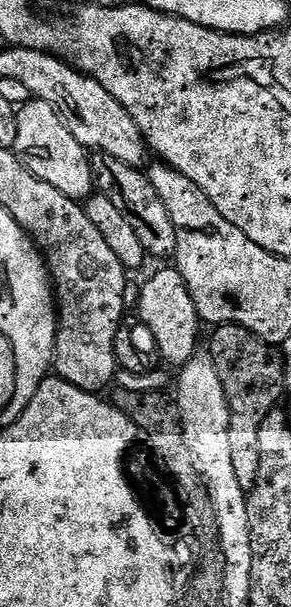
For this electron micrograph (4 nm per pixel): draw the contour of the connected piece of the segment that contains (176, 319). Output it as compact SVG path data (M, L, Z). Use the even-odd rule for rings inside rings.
M177 267L162 268L159 272L151 274L141 285L137 319L152 330L152 338L156 338L156 346L160 350L163 361L168 365L181 366L192 358L192 354L199 351L198 344L198 311L192 302L192 294L184 282L184 278L178 273Z

